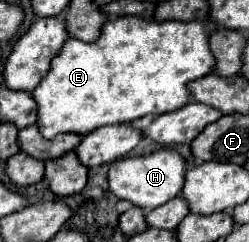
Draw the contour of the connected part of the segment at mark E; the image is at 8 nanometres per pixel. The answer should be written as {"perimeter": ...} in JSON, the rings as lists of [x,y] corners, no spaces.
{"perimeter":[[[114,17],[104,23],[96,41],[84,43],[68,39],[58,55],[52,59],[48,73],[42,77],[32,97],[38,105],[38,131],[44,139],[62,133],[88,135],[104,125],[130,123],[146,115],[162,115],[184,107],[190,99],[186,85],[208,75],[214,67],[214,57],[208,49],[208,19],[204,21],[146,21],[140,17]]]}

